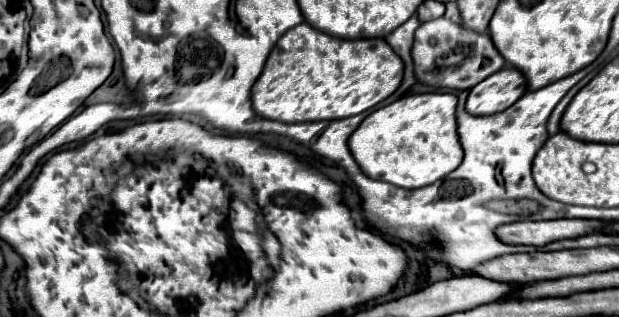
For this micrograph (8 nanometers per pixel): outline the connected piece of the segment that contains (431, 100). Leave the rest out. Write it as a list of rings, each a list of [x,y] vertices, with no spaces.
[[[451,93],[405,95],[369,113],[349,137],[349,149],[371,179],[381,179],[403,189],[419,189],[455,171],[463,161],[455,121],[457,97]]]

